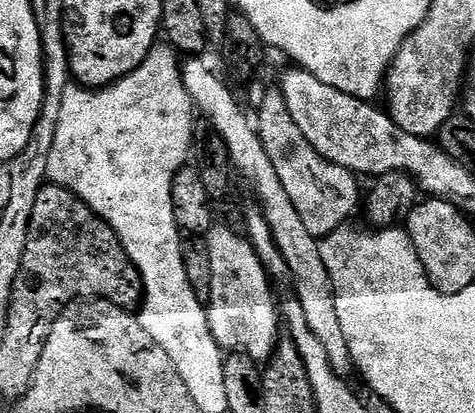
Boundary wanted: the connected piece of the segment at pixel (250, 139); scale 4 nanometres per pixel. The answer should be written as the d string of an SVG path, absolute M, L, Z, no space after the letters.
M197 56L184 59L181 64L182 83L192 101L192 105L211 121L210 129L219 135L231 157L230 163L234 173L239 174L251 185L255 193L254 201L262 210L269 224L269 232L273 232L273 240L277 240L277 248L281 248L281 256L285 256L285 264L289 264L289 286L292 286L293 296L305 311L305 320L309 328L313 328L313 336L325 347L329 355L329 364L333 364L333 372L337 376L350 379L353 374L353 363L349 352L349 340L345 340L345 332L341 329L341 320L337 317L335 293L331 291L329 272L325 268L325 260L321 260L319 251L320 239L314 238L301 221L297 208L293 208L293 200L289 200L281 179L273 168L273 160L269 160L269 152L259 139L256 123L239 107L236 98L226 84Z

